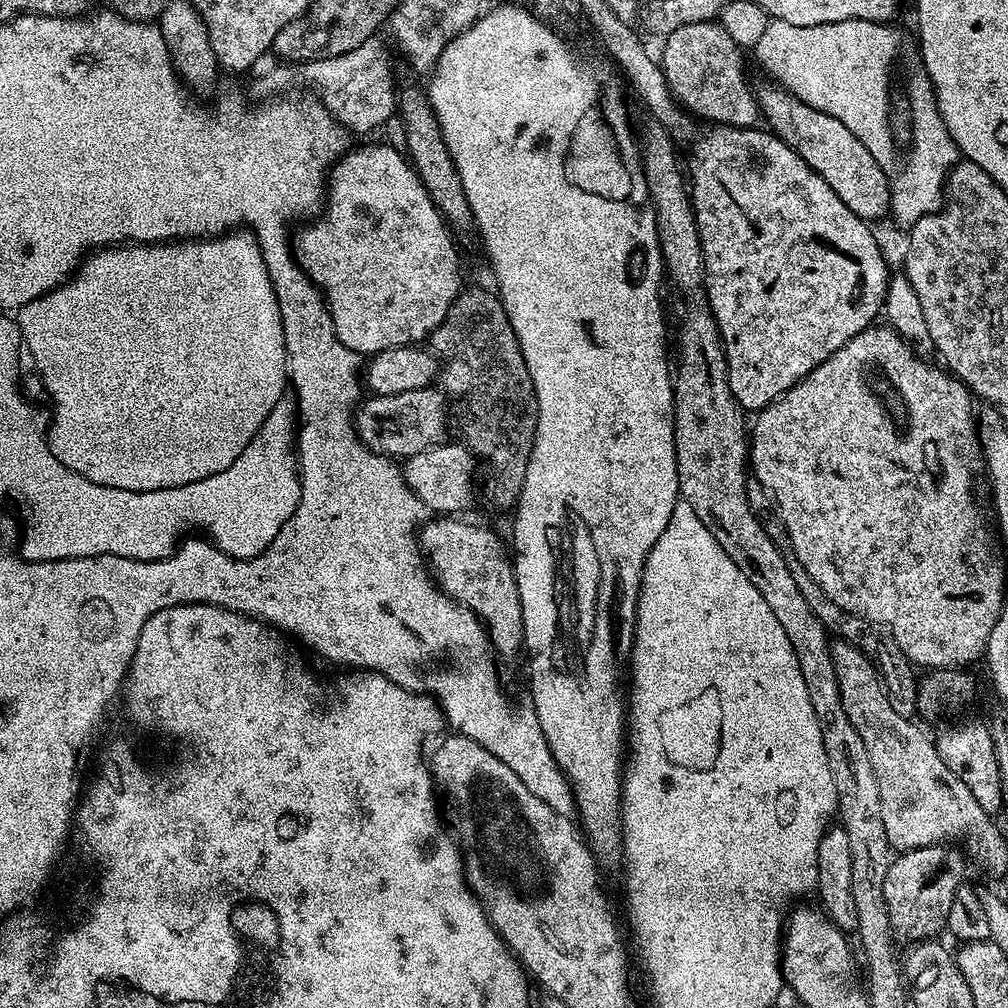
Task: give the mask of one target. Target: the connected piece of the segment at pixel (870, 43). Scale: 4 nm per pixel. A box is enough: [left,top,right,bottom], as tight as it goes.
[754,19,900,154]

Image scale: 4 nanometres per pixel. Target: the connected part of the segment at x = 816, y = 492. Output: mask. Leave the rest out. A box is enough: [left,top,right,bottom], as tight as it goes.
[750,326,1006,670]

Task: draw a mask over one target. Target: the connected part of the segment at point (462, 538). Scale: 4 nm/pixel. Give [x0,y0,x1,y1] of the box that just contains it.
[419,515,524,652]

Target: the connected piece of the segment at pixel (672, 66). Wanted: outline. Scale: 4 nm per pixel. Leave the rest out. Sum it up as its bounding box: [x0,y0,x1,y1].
[658,19,758,128]

